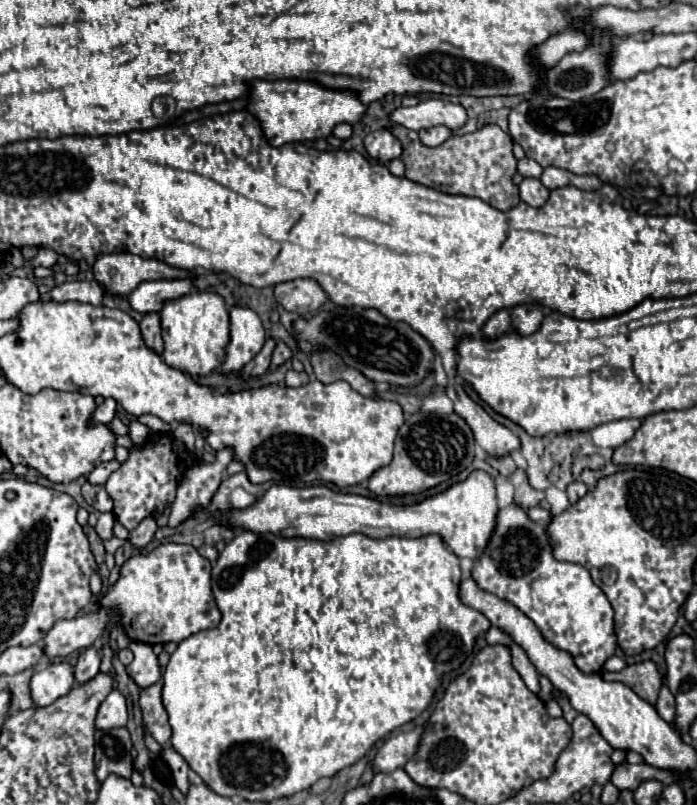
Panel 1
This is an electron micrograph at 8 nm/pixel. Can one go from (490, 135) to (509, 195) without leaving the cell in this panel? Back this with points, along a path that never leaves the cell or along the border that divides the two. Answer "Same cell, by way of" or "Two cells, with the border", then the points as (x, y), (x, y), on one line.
Same cell, by way of (506, 140), (508, 172)

